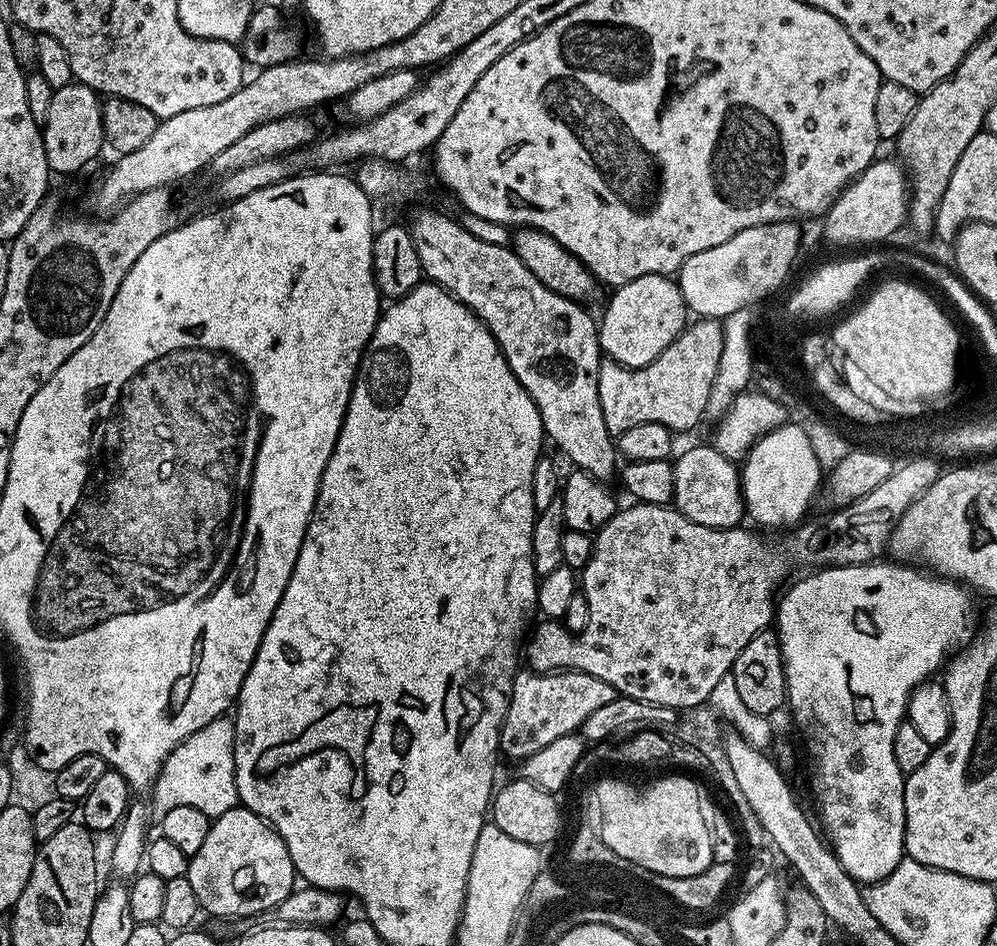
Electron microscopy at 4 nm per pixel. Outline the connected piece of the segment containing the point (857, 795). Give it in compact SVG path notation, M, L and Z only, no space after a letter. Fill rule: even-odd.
M908 562L880 563L824 566L819 570L809 571L812 572L809 576L802 577L797 584L789 583L783 589L774 617L774 631L780 642L780 653L784 663L786 708L787 711L792 711L792 720L796 723L801 738L804 739L805 750L808 751L808 764L812 767L812 792L816 795L817 806L820 807L821 821L819 820L819 823L822 825L823 835L832 851L842 862L846 874L850 874L864 886L885 880L906 856L904 850L904 782L906 776L898 766L898 758L894 758L894 734L898 734L898 726L905 723L908 714L908 700L912 696L912 691L924 681L933 679L945 667L950 654L955 654L965 646L971 645L978 632L976 608L972 605L973 593L965 585L935 575L923 567L913 566Z

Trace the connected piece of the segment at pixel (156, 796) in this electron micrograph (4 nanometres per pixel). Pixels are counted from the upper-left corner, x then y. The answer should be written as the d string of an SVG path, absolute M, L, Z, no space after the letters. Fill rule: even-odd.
M221 718L202 726L198 734L190 734L168 756L156 782L150 789L150 804L157 813L174 810L174 806L198 806L202 814L215 818L237 807L236 795L236 726L231 719ZM156 807L156 808L155 808Z

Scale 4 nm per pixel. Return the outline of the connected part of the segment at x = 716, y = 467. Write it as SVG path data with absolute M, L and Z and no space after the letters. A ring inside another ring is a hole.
M704 442L697 448L688 448L680 457L675 457L672 469L674 470L674 494L672 495L674 506L690 522L698 522L698 526L710 526L711 528L735 528L745 519L744 491L740 485L740 468L733 461L713 448L711 443Z

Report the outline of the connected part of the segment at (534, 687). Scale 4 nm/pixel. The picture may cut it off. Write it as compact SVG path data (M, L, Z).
M531 670L517 671L515 678L512 679L512 690L508 693L506 718L500 727L500 752L516 760L515 762L523 762L530 758L530 754L538 754L542 746L550 746L550 742L555 742L558 738L579 733L586 718L590 718L594 710L606 706L606 702L614 702L617 695L610 682L602 682L602 678L594 678L594 674L571 670L543 674Z

